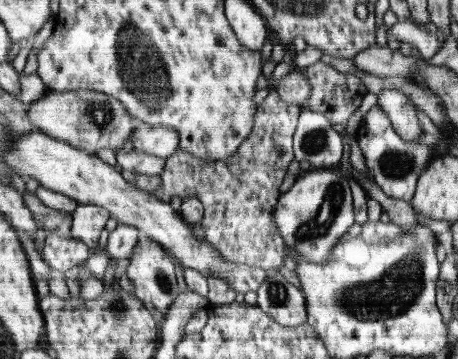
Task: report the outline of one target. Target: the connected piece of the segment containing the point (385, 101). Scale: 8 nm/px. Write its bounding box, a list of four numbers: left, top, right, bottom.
[376,90,423,142]

